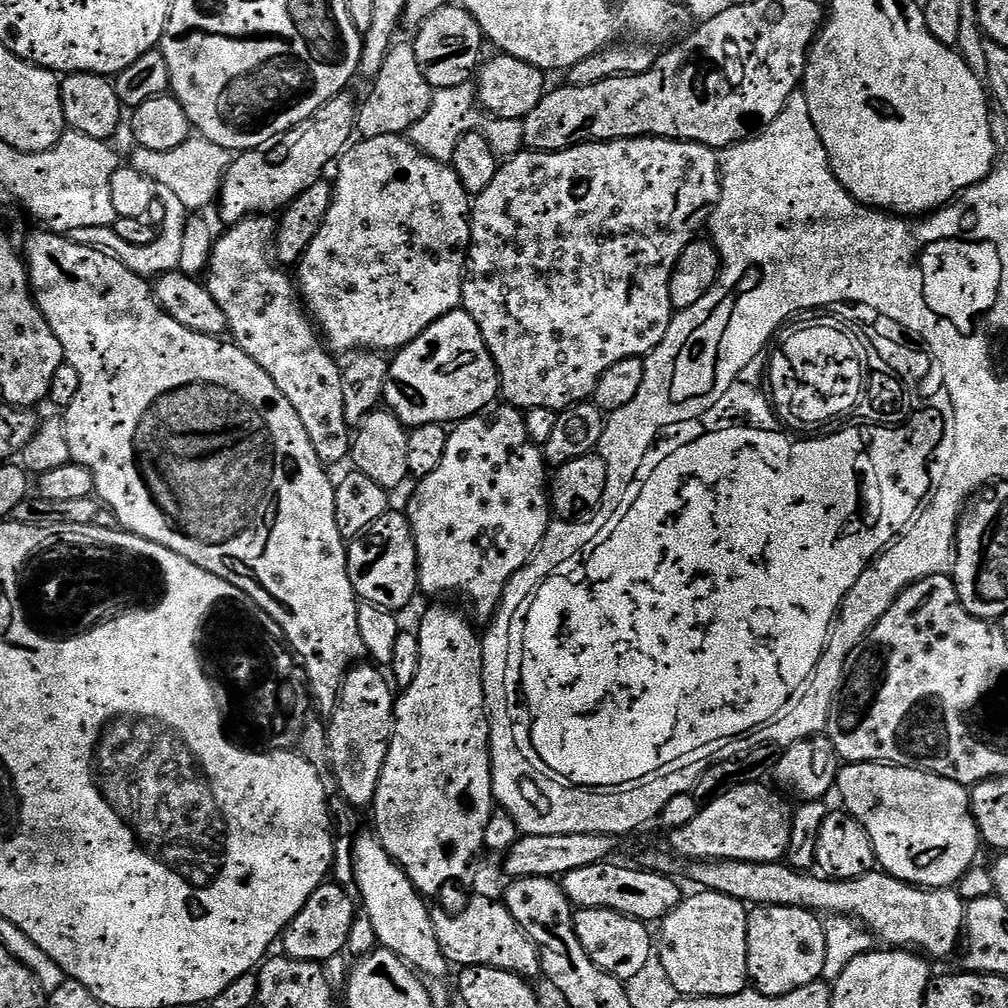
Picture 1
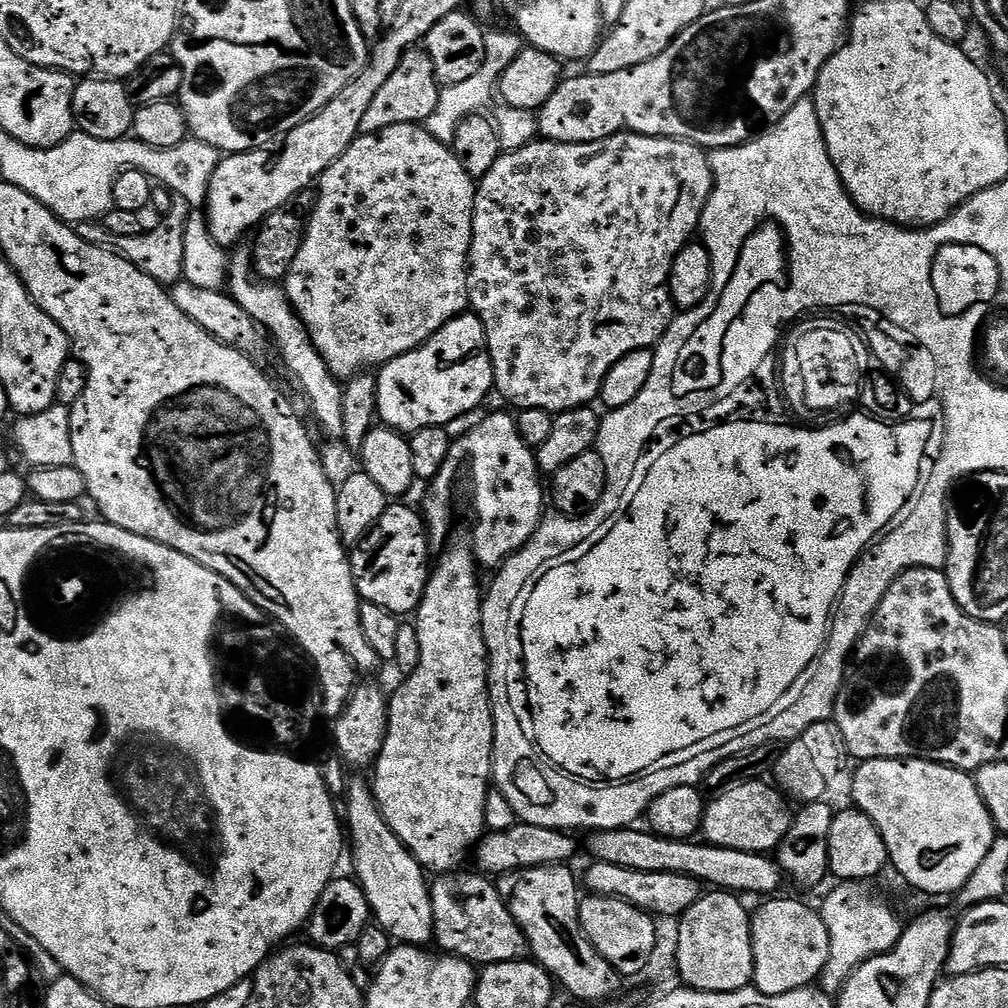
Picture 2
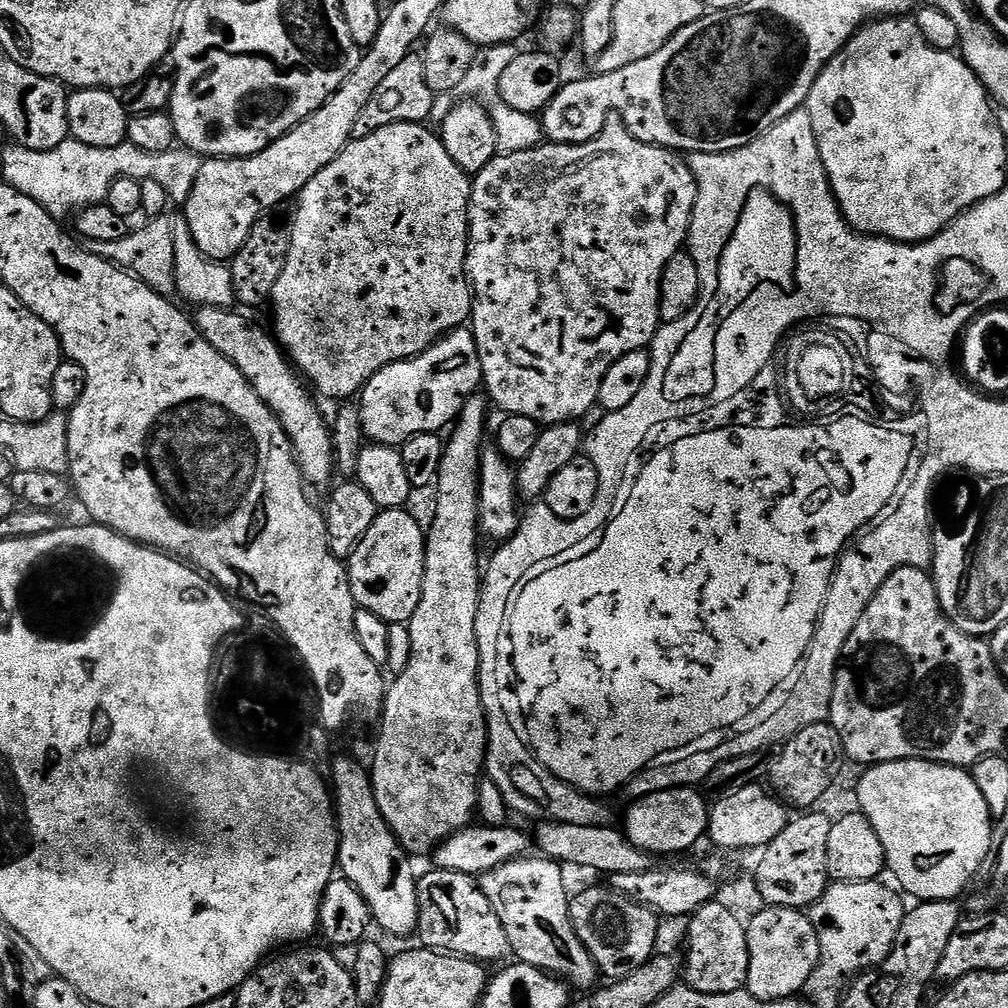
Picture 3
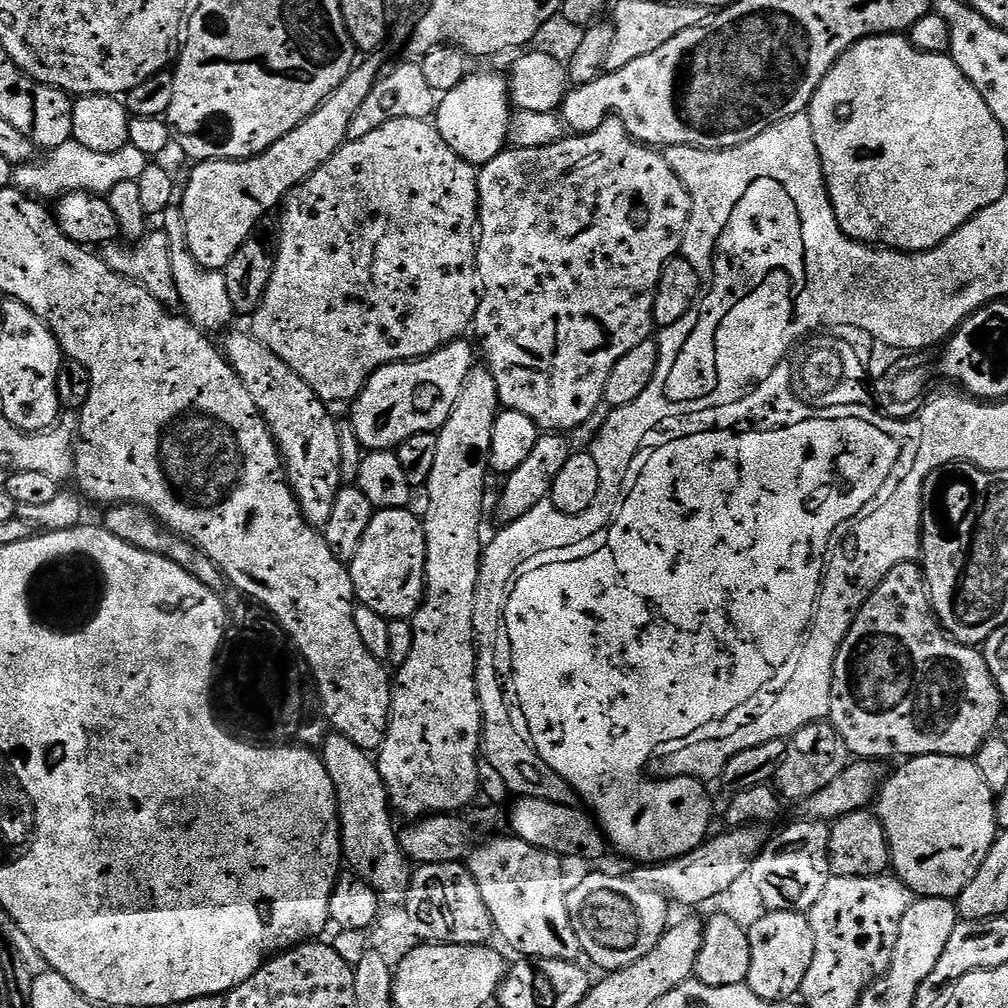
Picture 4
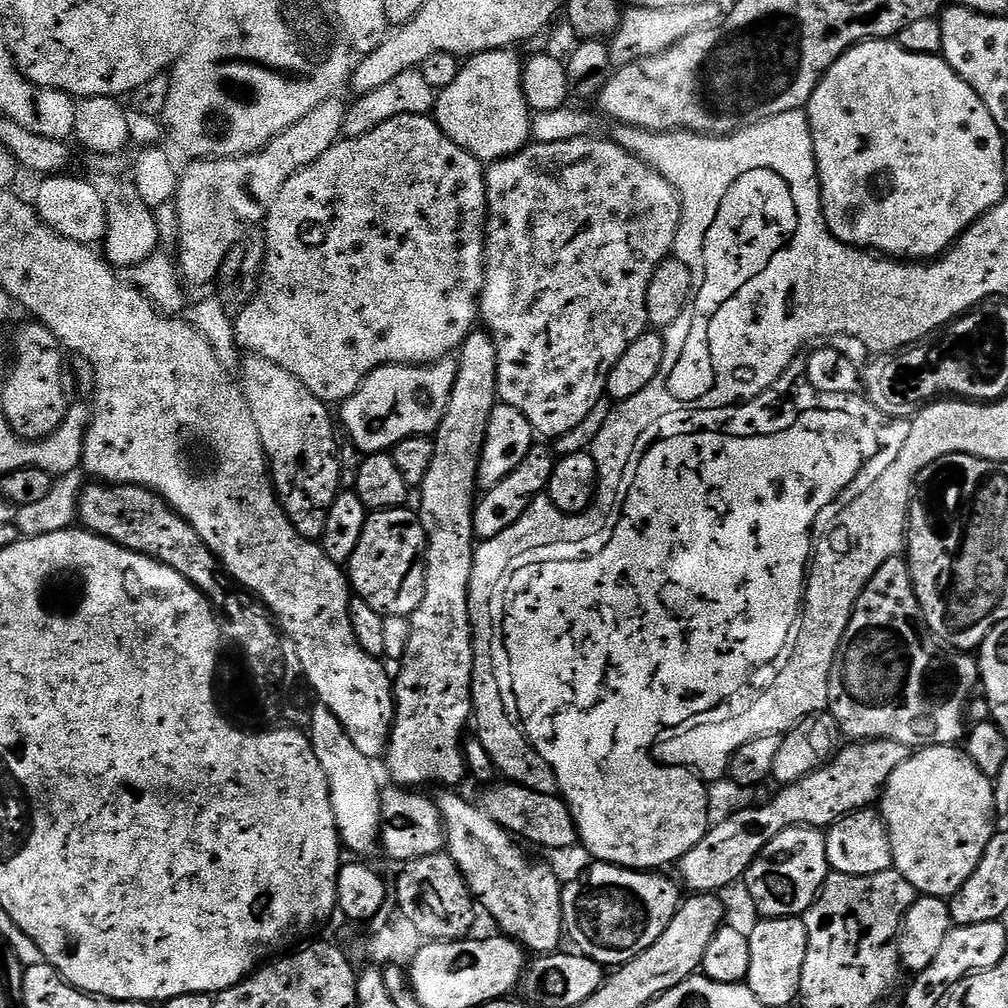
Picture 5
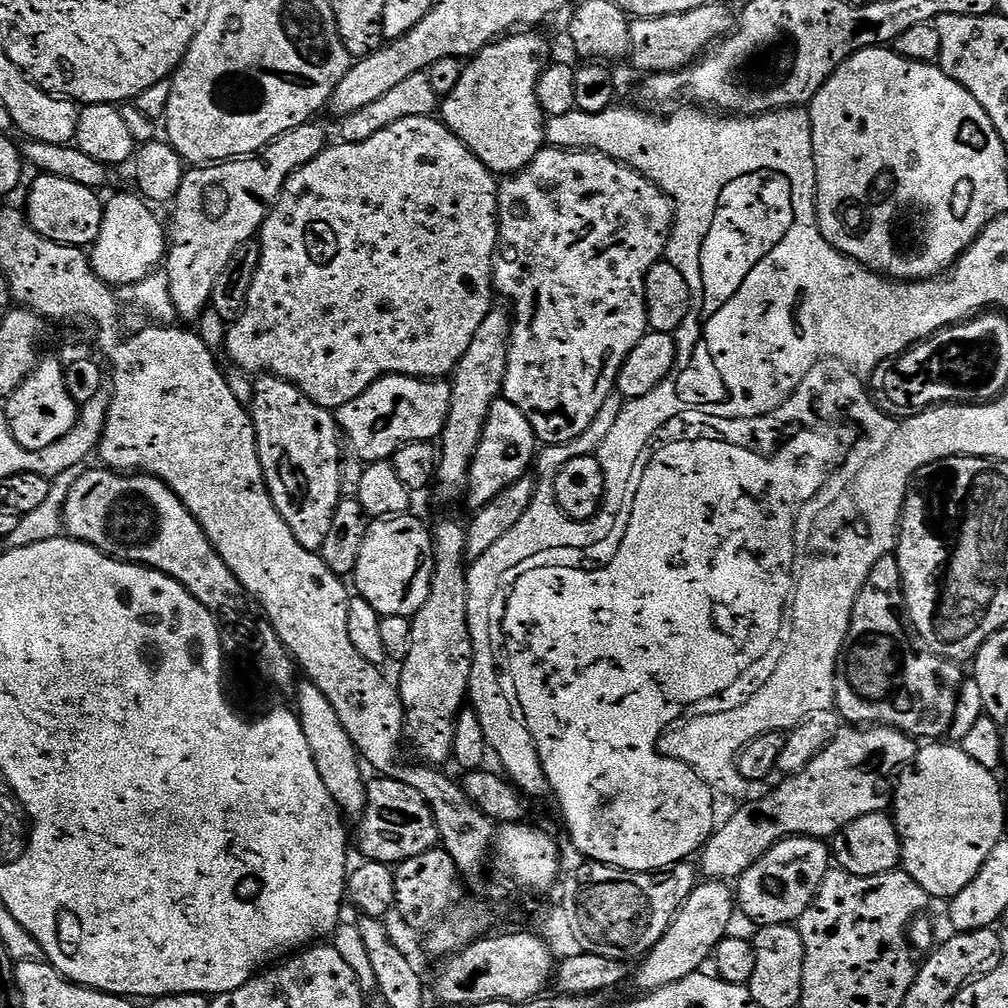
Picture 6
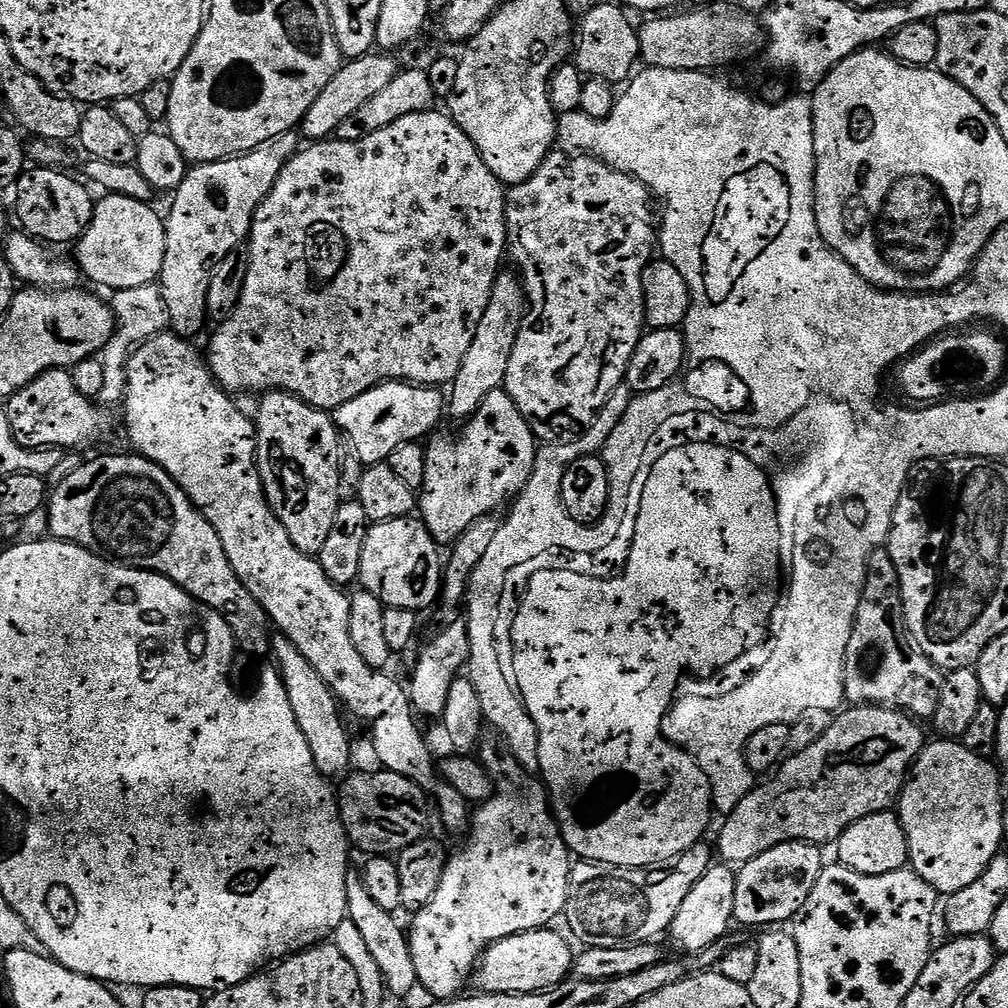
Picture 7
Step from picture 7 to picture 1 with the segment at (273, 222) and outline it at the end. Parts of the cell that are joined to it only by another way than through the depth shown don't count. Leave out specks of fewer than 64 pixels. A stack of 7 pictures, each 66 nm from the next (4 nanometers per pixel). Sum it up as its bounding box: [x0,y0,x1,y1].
[298,136,472,354]

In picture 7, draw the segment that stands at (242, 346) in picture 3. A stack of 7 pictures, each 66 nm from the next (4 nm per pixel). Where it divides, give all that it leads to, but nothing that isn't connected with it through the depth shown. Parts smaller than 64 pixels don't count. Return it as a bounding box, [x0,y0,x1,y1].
[256,390,342,557]

